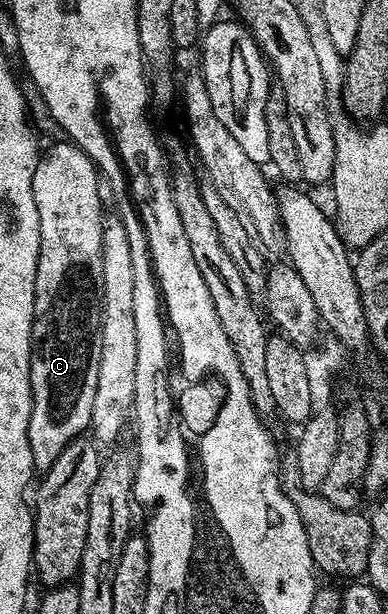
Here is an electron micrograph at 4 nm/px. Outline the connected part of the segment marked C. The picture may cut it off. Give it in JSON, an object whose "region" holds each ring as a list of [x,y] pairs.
{"region":[[[73,143],[65,144],[54,145],[39,156],[36,175],[32,179],[40,219],[40,251],[34,288],[34,332],[30,343],[30,386],[34,406],[28,423],[28,443],[32,447],[32,463],[38,471],[50,469],[60,451],[89,430],[92,399],[96,399],[96,375],[100,371],[100,173],[84,150]]]}

